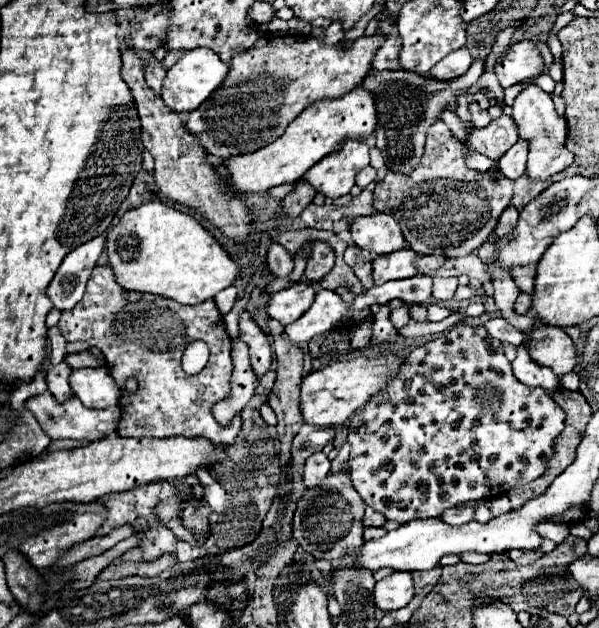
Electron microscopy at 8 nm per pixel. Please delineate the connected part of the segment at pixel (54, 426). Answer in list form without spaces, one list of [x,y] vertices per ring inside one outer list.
[[[44,392],[32,400],[26,402],[26,408],[36,416],[38,424],[42,430],[52,438],[52,440],[62,440],[62,438],[74,438],[74,440],[100,440],[112,432],[116,432],[116,424],[120,422],[120,406],[108,406],[102,410],[90,410],[80,404],[80,400],[70,398],[64,404],[56,404],[52,400],[50,392]]]

